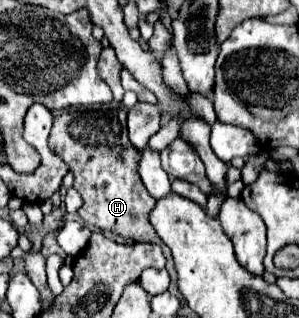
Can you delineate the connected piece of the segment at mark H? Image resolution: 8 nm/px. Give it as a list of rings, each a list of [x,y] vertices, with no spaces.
[[[87,109],[87,111],[63,111],[55,117],[49,135],[49,149],[57,153],[69,169],[75,173],[73,187],[81,193],[83,205],[77,211],[79,217],[101,231],[111,231],[125,239],[139,243],[155,243],[163,249],[167,257],[167,271],[177,281],[171,253],[167,245],[157,237],[149,223],[149,213],[155,201],[149,197],[139,173],[137,161],[141,161],[141,151],[133,149],[127,137],[127,111],[125,109]]]

